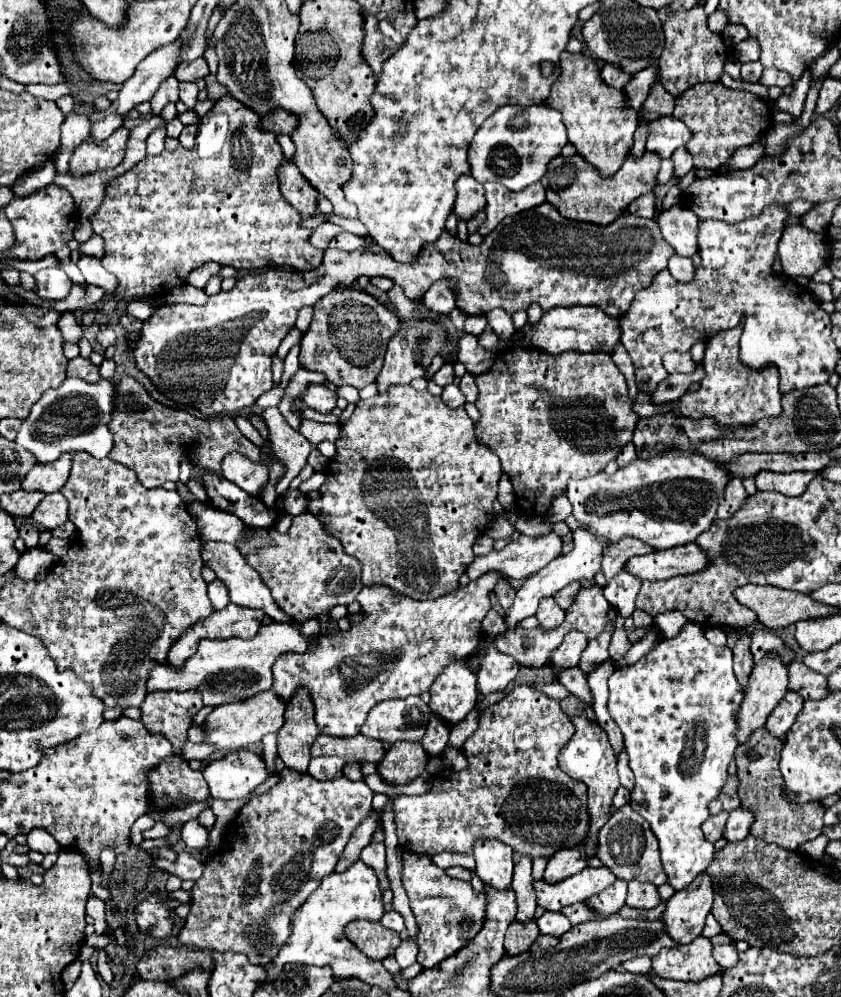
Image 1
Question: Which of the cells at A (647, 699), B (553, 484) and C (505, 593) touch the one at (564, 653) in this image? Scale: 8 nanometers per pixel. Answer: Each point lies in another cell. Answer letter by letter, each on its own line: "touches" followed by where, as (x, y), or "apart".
A: apart
B: apart
C: apart

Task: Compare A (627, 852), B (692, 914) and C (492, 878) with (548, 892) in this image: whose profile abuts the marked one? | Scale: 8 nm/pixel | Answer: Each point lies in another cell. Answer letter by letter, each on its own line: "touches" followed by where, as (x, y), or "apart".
A: touches (611, 871)
B: apart
C: apart

